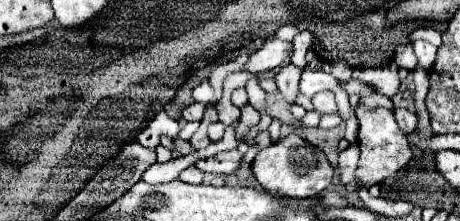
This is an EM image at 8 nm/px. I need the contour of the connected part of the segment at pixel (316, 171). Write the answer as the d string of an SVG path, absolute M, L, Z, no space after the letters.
M295 133L259 151L251 163L251 171L263 189L283 193L283 197L299 197L299 199L319 195L325 187L331 185L331 179L335 175L335 169L329 165L325 153Z

